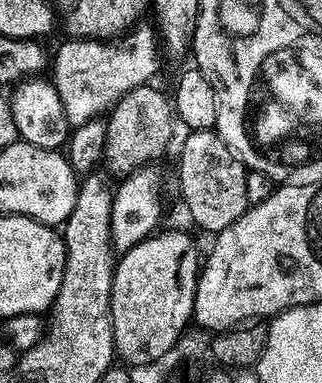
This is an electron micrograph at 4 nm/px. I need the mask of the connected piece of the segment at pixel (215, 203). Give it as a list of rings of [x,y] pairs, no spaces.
[[[215,130],[189,131],[187,135],[180,148],[180,190],[193,222],[209,234],[215,234],[226,230],[226,226],[248,211],[246,174],[249,170]]]

